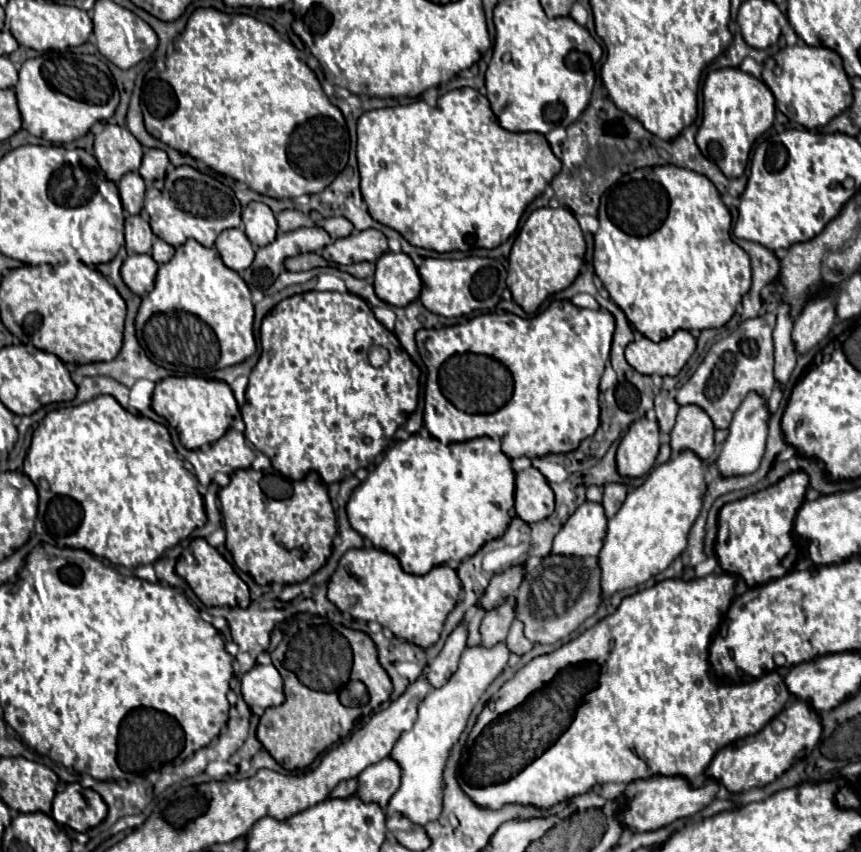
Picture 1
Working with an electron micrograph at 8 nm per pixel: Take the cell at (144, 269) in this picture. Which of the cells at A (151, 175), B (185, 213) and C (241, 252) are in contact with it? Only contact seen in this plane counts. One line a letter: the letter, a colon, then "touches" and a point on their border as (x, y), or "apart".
A: apart
B: apart
C: apart

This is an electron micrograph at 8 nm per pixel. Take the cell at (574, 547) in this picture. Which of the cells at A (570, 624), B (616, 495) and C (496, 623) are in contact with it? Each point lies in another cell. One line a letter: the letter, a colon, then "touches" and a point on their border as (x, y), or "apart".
A: touches (574, 555)
B: touches (603, 510)
C: apart

